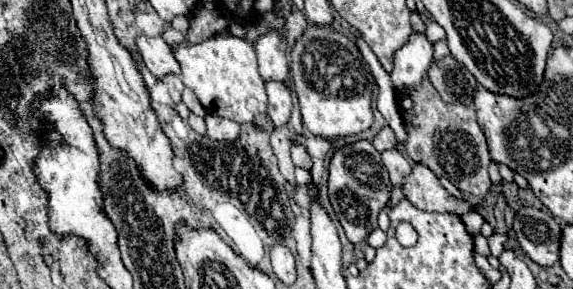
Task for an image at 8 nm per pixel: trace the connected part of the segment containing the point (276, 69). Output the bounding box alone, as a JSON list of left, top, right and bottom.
[254,31,290,81]

